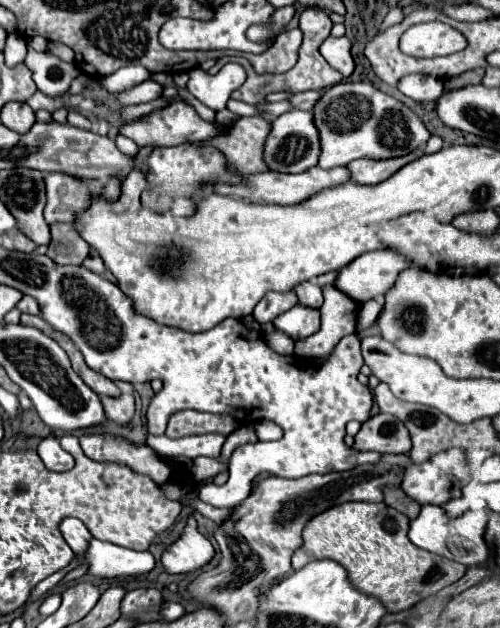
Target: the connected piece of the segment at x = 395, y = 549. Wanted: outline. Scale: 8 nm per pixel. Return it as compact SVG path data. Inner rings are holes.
M346 502L314 516L314 520L306 524L304 546L292 556L292 568L300 570L310 560L322 558L342 564L350 582L360 592L382 600L388 612L412 608L422 598L460 580L466 572L466 566L414 546L408 540L408 518L382 502Z

